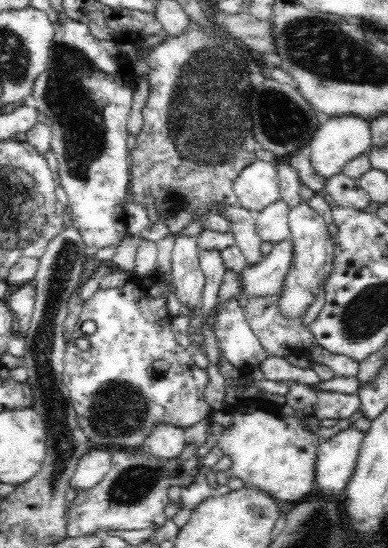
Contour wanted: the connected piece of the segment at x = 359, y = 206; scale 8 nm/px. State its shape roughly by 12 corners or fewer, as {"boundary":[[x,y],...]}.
{"boundary":[[342,171],[325,189],[334,209],[362,210],[372,202]]}

